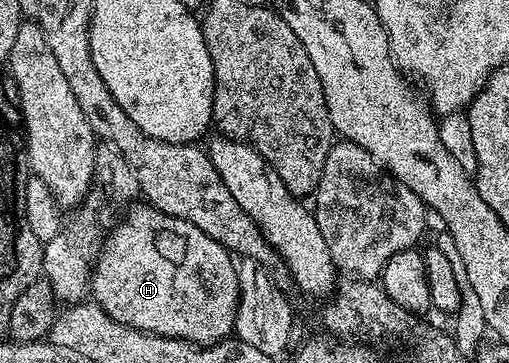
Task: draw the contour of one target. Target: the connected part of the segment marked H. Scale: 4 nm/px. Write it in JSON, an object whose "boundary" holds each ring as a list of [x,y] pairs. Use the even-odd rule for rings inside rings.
{"boundary":[[[151,203],[144,204],[135,206],[126,215],[125,221],[118,223],[117,230],[106,236],[93,266],[91,278],[92,300],[100,309],[107,311],[107,315],[111,315],[119,323],[141,329],[144,333],[158,333],[161,337],[183,339],[196,345],[218,345],[221,341],[232,338],[237,327],[237,303],[241,299],[241,288],[237,282],[237,265],[235,264],[234,254],[224,249],[215,239],[211,239],[211,235],[207,235],[199,227],[195,227],[195,223],[191,223],[187,219],[172,217],[155,208]]]}

